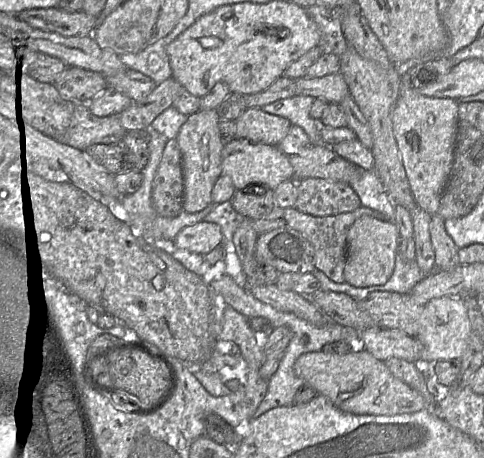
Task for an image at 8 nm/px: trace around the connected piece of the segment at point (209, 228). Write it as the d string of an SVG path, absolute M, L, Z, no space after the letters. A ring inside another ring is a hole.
M202 221L184 228L174 239L174 246L204 256L223 246L223 234L218 224Z

